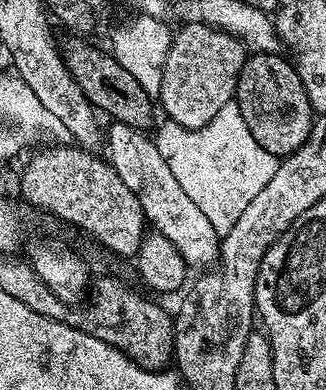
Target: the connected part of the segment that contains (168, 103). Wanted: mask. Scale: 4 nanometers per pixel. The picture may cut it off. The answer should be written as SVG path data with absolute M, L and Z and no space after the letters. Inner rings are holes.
M188 21L182 28L180 33L178 30L172 36L169 55L165 59L165 75L161 77L161 91L157 101L162 112L164 109L170 120L176 121L178 125L186 129L200 129L213 119L213 115L217 115L217 111L221 111L221 107L232 104L237 79L241 75L241 67L247 62L249 50L233 35L223 33L205 23Z

